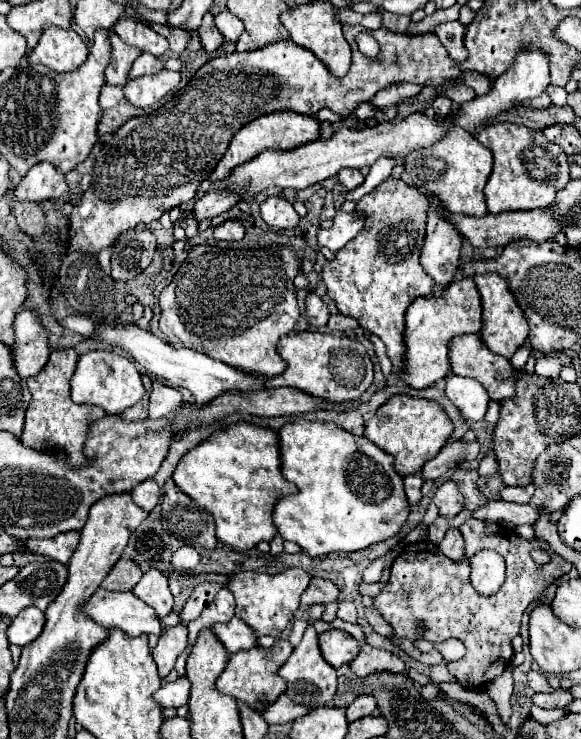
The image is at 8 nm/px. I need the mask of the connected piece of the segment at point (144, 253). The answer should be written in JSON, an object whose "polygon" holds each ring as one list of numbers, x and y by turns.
{"polygon":[[134,228,132,232,124,232,124,236,120,236,120,240,116,240,116,244,114,244,112,278,116,282,128,282,128,280,136,278,146,266,150,266,154,250,156,250,156,236,148,228]]}

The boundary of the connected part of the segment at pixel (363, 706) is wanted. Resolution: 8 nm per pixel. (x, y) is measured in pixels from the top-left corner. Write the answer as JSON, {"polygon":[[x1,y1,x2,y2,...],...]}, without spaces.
{"polygon":[[358,696,348,708,346,708,346,718,348,722,360,720,364,716,370,716,376,710,376,700,372,696]]}

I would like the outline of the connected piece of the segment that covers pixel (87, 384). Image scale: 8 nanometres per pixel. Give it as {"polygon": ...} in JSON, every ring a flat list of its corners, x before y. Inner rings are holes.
{"polygon":[[92,350,78,358,74,376,70,380,72,400,78,404,98,404,108,414,118,414,132,404,136,404,144,396,144,386,140,372,136,370,134,362,130,362,126,356,108,352,108,350]]}

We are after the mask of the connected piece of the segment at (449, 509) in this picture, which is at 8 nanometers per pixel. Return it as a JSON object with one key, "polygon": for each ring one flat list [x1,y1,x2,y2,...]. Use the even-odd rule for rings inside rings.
{"polygon":[[454,482,442,484,436,490,436,494,434,494,432,500,438,506,440,516,444,516,444,518,454,518,464,508,464,496,460,494,460,490,458,490,458,486]]}

